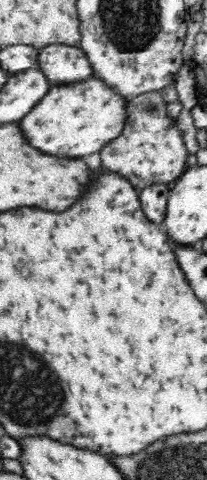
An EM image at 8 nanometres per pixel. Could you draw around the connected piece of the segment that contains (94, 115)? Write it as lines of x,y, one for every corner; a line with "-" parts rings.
92,76
81,83
50,88
50,92
24,116
18,126
28,144
44,154
62,158
90,156
100,152
110,140
114,140
114,136
118,136
118,132
122,132
126,122
124,102
118,93
110,91
100,79

